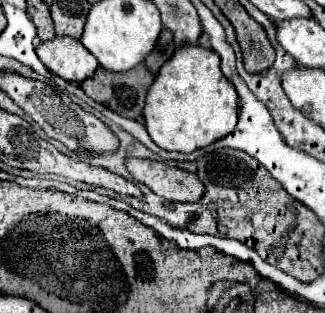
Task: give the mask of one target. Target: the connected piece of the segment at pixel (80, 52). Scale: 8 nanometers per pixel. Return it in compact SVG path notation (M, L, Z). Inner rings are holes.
M56 36L54 40L40 42L36 54L52 74L68 82L80 84L98 68L98 60L76 38Z

